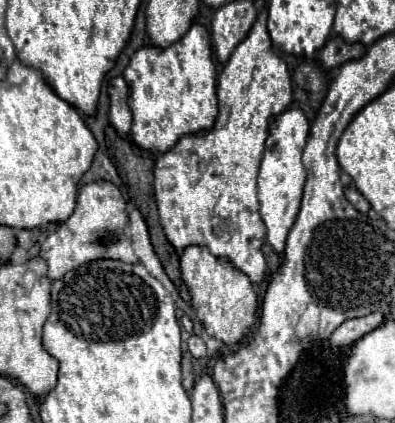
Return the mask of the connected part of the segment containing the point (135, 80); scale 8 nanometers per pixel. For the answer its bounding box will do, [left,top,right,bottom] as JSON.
[123,23,217,151]

